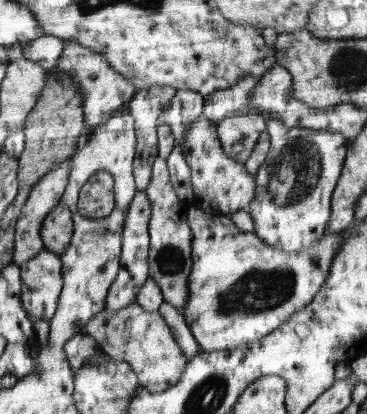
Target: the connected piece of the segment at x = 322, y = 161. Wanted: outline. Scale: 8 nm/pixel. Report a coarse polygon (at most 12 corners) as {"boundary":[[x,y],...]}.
{"boundary":[[266,122],[247,209],[295,253],[325,232],[348,144]]}

